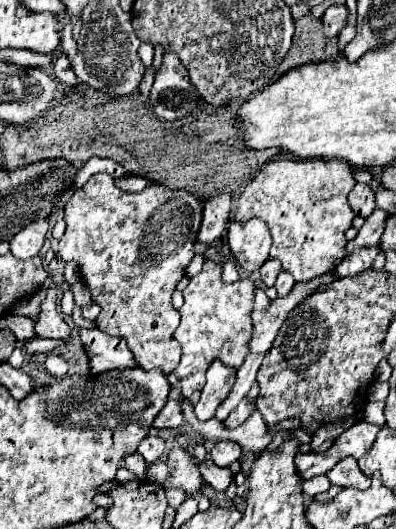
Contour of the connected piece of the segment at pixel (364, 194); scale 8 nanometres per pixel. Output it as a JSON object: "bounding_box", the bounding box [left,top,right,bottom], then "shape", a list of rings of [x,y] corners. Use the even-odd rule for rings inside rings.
{"bounding_box":[348,183,374,217],"shape":[[[356,183],[348,195],[348,203],[356,215],[368,217],[374,211],[374,193],[366,183]]]}

